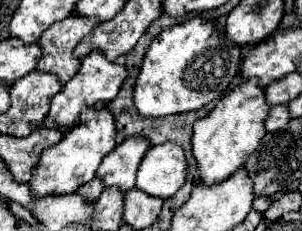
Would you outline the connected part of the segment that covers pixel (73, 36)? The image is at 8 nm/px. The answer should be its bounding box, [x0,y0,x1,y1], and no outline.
[35,16,97,84]

